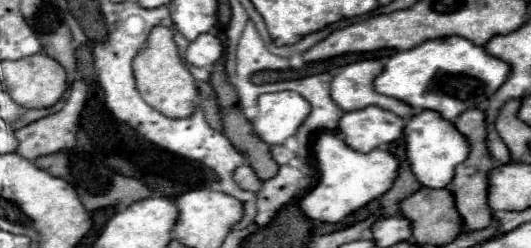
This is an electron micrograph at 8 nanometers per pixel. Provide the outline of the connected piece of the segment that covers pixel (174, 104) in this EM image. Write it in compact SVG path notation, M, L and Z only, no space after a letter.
M160 25L154 27L146 39L146 45L134 57L132 69L134 69L136 87L148 105L152 105L154 109L158 109L160 113L172 119L182 119L182 117L188 117L188 113L192 113L194 101L198 97L198 89L194 83L194 77L184 67L178 55L178 49L172 37L172 29L160 27Z

